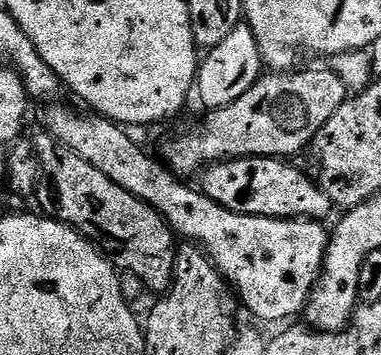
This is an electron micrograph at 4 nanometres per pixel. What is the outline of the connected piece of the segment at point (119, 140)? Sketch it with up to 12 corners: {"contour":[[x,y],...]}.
{"contour":[[108,118],[47,133],[150,204],[264,322],[305,313],[319,221],[230,212]]}

